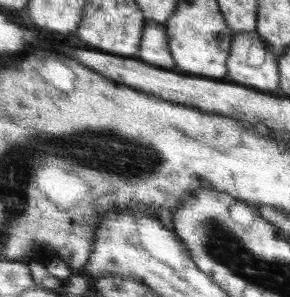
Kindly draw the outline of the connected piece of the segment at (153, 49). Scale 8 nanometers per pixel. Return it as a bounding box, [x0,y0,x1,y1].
[139,20,173,68]

